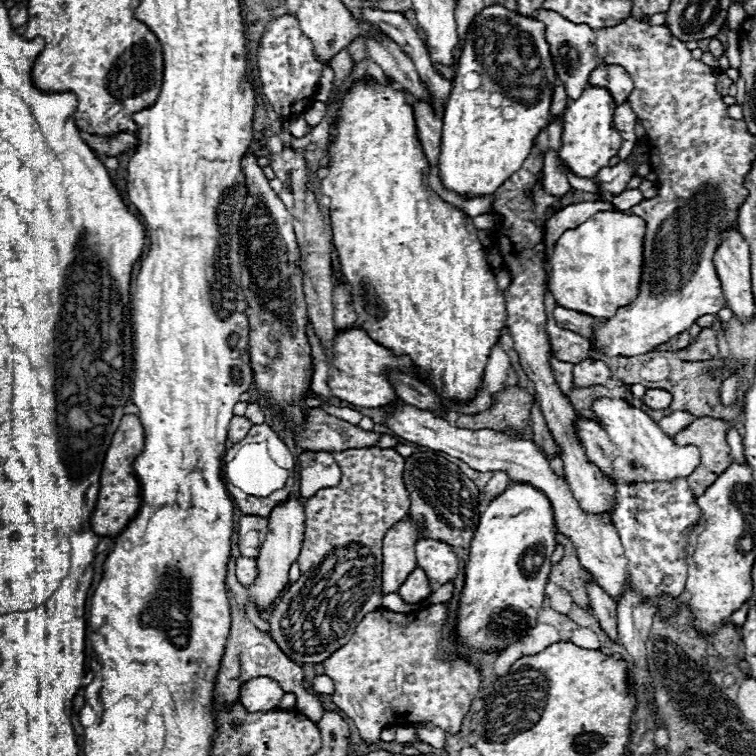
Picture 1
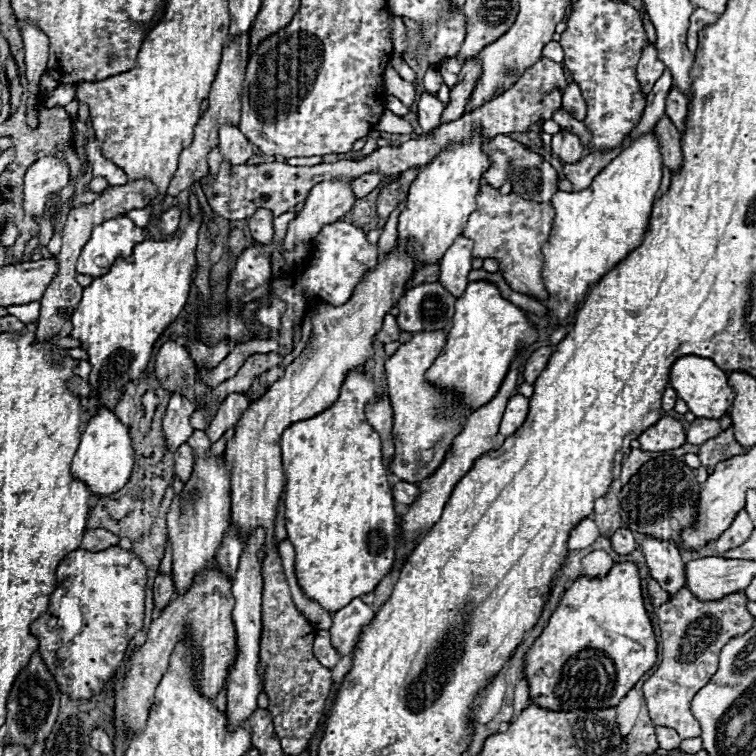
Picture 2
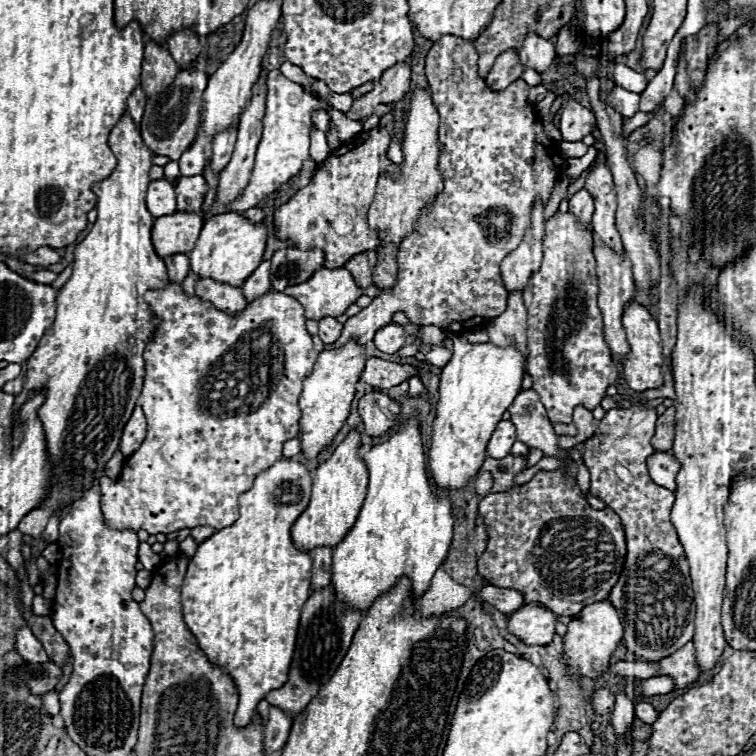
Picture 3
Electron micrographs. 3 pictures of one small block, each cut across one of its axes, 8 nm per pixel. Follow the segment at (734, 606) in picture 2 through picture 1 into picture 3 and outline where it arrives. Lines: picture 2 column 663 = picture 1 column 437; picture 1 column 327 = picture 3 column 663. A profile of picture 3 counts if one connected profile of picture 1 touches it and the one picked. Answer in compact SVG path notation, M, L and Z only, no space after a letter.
M692 642L682 646L672 656L662 658L658 664L660 664L662 674L674 678L676 688L684 688L698 678L698 666L696 666L696 654L694 654Z

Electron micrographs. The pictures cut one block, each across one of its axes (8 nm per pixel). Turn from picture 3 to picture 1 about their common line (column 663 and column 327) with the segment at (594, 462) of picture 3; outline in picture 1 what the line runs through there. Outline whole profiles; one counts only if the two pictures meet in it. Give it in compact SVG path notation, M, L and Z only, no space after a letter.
M348 448L332 454L340 468L340 482L334 488L318 490L304 502L306 530L298 556L300 578L290 582L282 596L276 600L266 622L270 624L268 636L294 660L296 664L320 664L344 646L364 614L380 608L382 594L382 538L384 534L408 514L410 498L402 484L404 458L392 448Z

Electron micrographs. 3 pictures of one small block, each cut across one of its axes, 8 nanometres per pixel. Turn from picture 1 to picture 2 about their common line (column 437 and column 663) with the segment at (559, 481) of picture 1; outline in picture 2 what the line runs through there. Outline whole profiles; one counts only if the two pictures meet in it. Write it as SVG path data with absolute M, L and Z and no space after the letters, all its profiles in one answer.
M662 416L654 426L650 426L638 436L638 442L642 450L664 452L664 450L680 448L686 442L686 434L676 418Z

